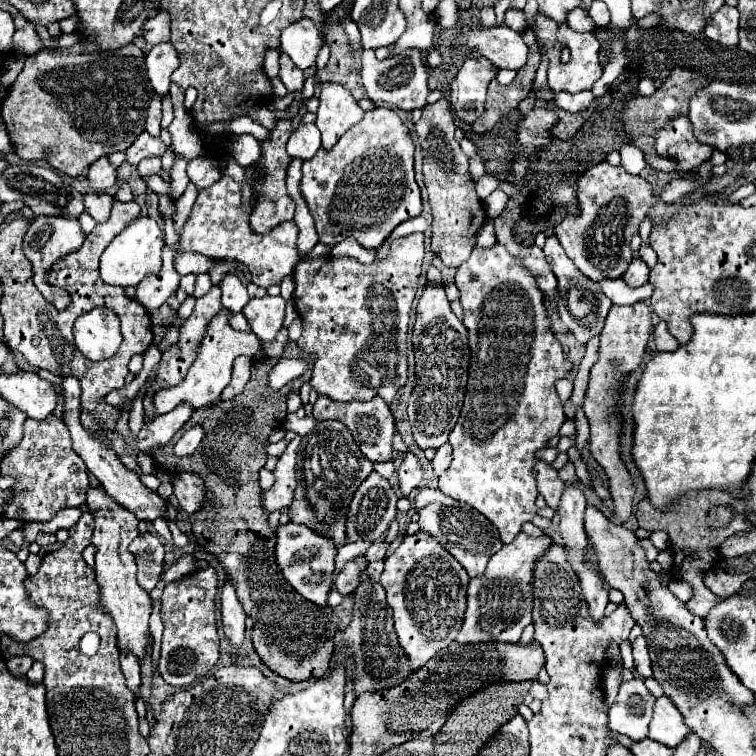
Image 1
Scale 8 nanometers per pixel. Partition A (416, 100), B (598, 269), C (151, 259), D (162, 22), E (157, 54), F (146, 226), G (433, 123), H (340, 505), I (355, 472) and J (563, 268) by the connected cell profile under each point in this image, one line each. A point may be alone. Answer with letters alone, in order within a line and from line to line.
A
B
C F
D
E
G
H I
J

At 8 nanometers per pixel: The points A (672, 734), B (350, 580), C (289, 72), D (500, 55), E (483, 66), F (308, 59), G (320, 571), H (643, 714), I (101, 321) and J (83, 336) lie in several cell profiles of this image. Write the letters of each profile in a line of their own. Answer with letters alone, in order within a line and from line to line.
A
B
C
D
E
F
G
H
I J

